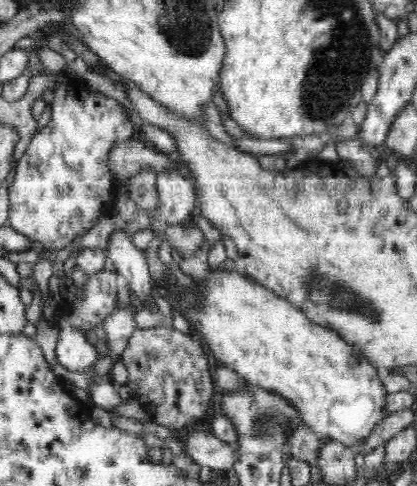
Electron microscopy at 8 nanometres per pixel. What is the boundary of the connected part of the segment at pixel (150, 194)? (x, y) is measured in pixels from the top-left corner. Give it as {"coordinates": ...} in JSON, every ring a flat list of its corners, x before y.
{"coordinates":[[143,170,143,172,129,178,127,192,139,210,143,209,150,213,155,208,159,208,159,192,157,191,159,176,161,174,154,170]]}

